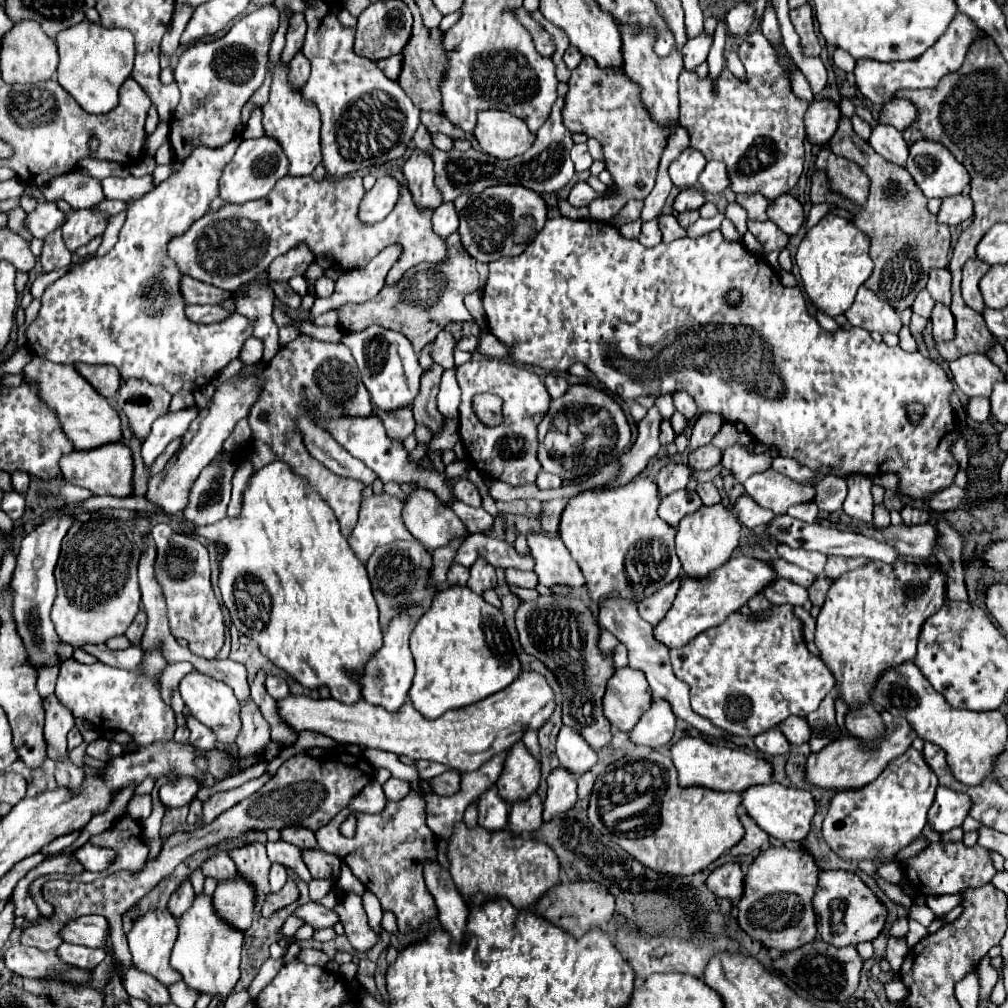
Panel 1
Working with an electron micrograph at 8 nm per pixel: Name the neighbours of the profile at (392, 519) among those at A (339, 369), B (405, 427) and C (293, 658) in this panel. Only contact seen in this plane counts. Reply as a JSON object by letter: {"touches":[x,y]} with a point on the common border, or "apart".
{"A":{"touches":[357,519]},"B":"apart","C":{"touches":[353,552]}}

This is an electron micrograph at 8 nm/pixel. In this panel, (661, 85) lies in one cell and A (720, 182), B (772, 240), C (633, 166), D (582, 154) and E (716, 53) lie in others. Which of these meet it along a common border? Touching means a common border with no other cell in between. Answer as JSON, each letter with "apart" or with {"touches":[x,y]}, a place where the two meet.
{"A":"apart","B":"apart","C":{"touches":[642,103]},"D":"apart","E":"apart"}

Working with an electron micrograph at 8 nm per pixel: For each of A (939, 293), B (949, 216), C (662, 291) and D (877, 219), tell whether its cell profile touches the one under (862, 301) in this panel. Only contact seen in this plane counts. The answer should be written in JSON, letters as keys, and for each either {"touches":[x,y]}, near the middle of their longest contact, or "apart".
{"A":"apart","B":"apart","C":{"touches":[861,328]},"D":{"touches":[880,298]}}

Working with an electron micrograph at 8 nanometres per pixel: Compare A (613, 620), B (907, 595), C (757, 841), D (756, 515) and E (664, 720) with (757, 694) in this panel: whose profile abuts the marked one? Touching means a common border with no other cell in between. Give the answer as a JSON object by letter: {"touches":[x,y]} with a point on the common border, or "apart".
{"A":{"touches":[690,698]},"B":{"touches":[829,671]},"C":"apart","D":"apart","E":"apart"}

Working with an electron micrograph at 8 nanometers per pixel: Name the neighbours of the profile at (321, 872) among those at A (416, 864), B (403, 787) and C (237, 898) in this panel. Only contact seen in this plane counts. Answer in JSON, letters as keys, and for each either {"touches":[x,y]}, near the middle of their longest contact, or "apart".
{"A":{"touches":[330,854]},"B":"apart","C":"apart"}

